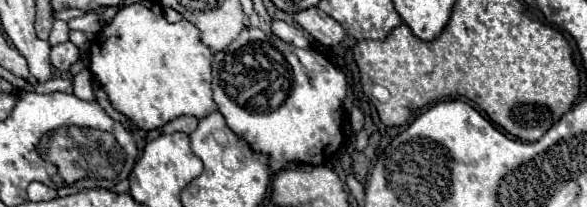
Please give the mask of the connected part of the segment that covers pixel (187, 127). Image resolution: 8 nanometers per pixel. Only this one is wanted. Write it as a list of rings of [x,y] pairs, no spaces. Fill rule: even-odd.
[[[177,117],[173,121],[169,121],[167,125],[163,125],[159,131],[161,133],[177,133],[177,131],[183,131],[183,133],[193,133],[195,127],[197,127],[197,119],[195,117]]]

